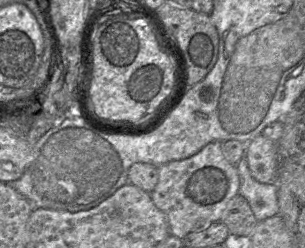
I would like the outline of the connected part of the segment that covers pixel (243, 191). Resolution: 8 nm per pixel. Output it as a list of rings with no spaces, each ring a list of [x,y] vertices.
[[[245,155],[236,168],[240,179],[238,193],[248,201],[257,221],[278,215],[278,184],[263,184],[256,181],[251,176]]]

